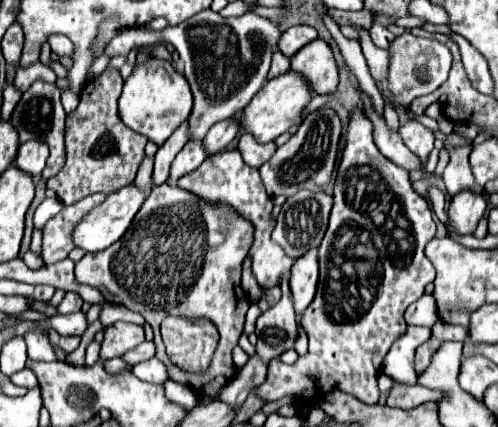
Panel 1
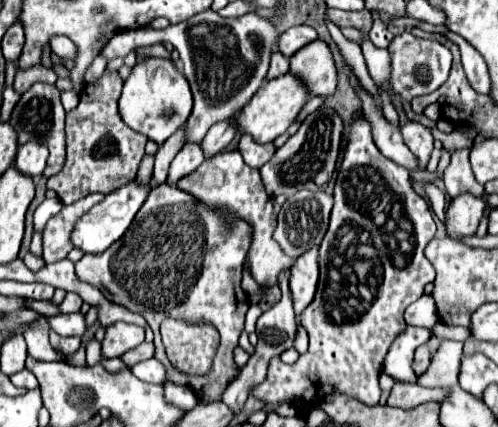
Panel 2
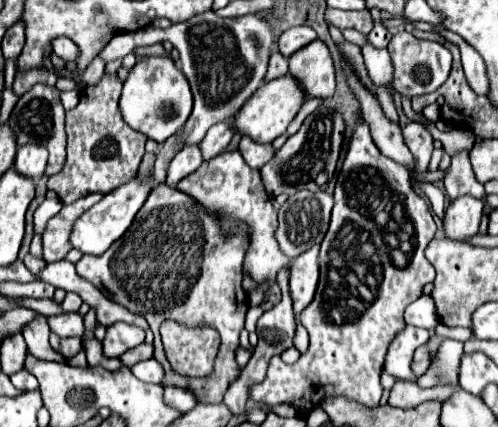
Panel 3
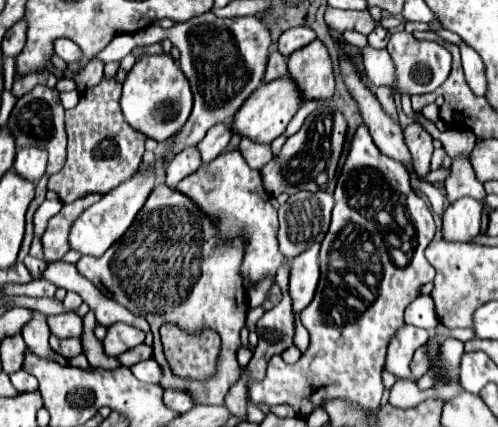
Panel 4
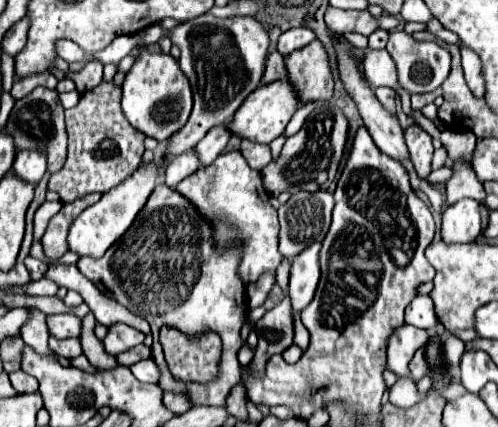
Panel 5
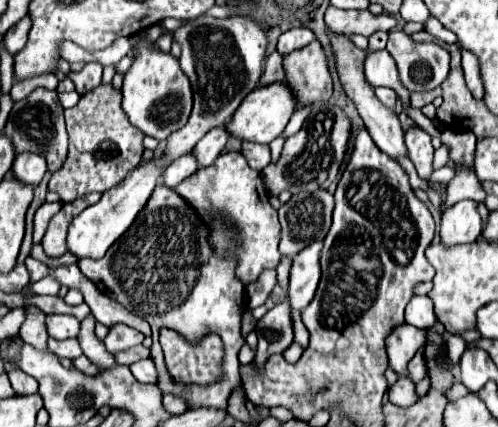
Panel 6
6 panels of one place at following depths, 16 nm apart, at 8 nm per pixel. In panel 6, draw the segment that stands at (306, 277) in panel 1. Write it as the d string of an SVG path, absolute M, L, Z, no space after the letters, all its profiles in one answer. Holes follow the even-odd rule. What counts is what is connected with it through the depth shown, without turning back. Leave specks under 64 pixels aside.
M312 242L308 248L294 256L288 288L290 306L294 310L306 308L314 298L314 292L320 282L320 250L322 242Z

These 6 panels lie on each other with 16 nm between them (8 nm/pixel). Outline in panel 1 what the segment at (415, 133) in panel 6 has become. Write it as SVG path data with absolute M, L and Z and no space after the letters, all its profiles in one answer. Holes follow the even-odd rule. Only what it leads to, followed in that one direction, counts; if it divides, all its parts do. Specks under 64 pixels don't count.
M408 120L404 126L400 126L400 136L404 140L404 144L420 158L420 162L424 164L434 148L434 136L432 132L422 126L416 120Z

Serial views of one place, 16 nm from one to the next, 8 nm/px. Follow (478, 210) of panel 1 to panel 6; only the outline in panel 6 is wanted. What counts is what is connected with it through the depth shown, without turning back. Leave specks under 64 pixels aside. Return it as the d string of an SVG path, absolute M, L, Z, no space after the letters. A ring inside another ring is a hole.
M460 200L442 212L440 240L444 246L476 242L482 232L482 220L474 200Z

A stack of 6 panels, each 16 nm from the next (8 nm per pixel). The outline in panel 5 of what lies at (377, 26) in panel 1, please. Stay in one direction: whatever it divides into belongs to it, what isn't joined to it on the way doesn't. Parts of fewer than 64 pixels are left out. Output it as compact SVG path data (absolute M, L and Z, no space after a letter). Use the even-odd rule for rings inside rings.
M376 30L372 36L368 36L368 46L374 48L374 50L380 50L380 48L386 48L386 42L388 42L388 32L386 30Z

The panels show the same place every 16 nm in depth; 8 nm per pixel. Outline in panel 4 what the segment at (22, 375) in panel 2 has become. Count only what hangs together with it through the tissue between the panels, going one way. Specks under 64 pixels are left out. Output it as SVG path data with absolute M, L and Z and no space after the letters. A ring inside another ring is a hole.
M24 370L12 372L10 382L18 392L36 392L38 390L38 380L34 376L30 376L28 372L24 372Z

